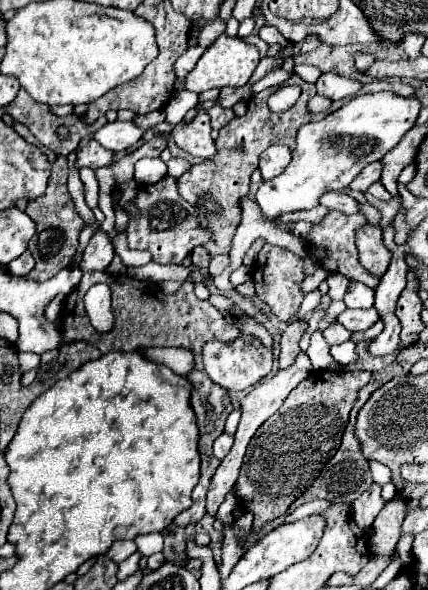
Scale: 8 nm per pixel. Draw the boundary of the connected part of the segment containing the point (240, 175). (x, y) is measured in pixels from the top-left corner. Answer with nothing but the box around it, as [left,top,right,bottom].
[179,74,325,256]

